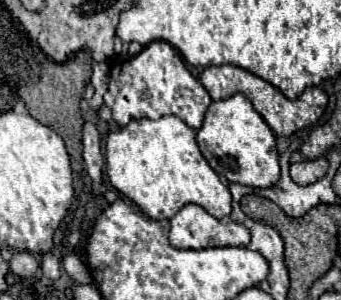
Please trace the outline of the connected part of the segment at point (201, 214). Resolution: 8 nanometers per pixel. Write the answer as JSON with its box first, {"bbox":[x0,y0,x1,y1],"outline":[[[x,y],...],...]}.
{"bbox":[170,205,250,249],"outline":[[[186,205],[170,219],[170,245],[176,249],[206,249],[248,245],[250,231],[234,221],[220,221],[200,205]]]}

